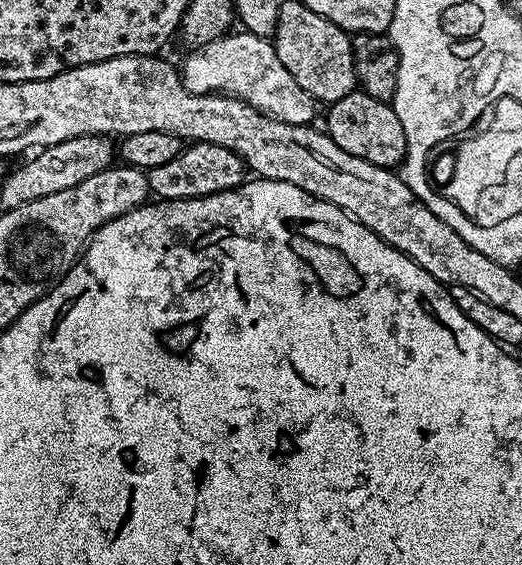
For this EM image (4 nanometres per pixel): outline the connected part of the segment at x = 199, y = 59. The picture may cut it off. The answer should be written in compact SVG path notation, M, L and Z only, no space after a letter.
M243 29L237 32L237 35L229 33L191 52L192 56L182 66L186 89L199 95L232 95L278 121L311 124L316 115L316 107L318 108L317 100L306 93L306 89L302 89L302 85L298 85L298 81L290 77L290 69L286 69L286 65L278 61L275 42L251 35Z

